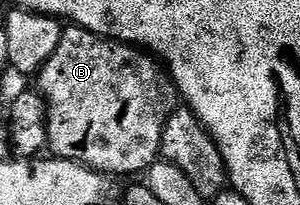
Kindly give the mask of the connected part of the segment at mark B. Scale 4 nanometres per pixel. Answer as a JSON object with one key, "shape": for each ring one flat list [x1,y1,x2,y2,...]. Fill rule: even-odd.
{"shape":[[67,24,63,28,60,47,56,47,52,59,48,59,48,63,42,68,41,73,37,74,36,81,39,81,37,84,40,86,40,92,46,98,46,114,48,115,46,126,48,127,48,139,50,140,49,152,59,160,75,161,78,164,86,165,90,169,96,170,98,173,103,173,116,179,128,175,138,174,139,176,154,165,161,154,164,127,180,101,178,86,175,85,174,78,149,52,132,45,125,45,123,41,111,41,109,37,101,37,92,31,80,28,79,25]]}

